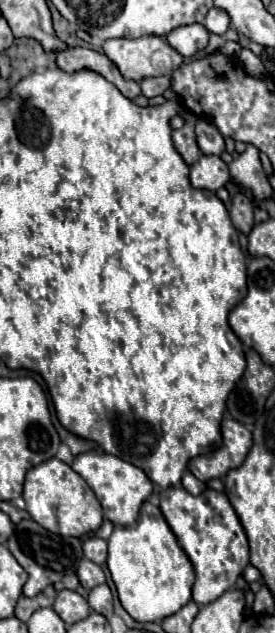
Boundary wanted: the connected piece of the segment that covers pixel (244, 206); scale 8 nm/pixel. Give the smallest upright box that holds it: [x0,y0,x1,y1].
[229,192,253,234]

